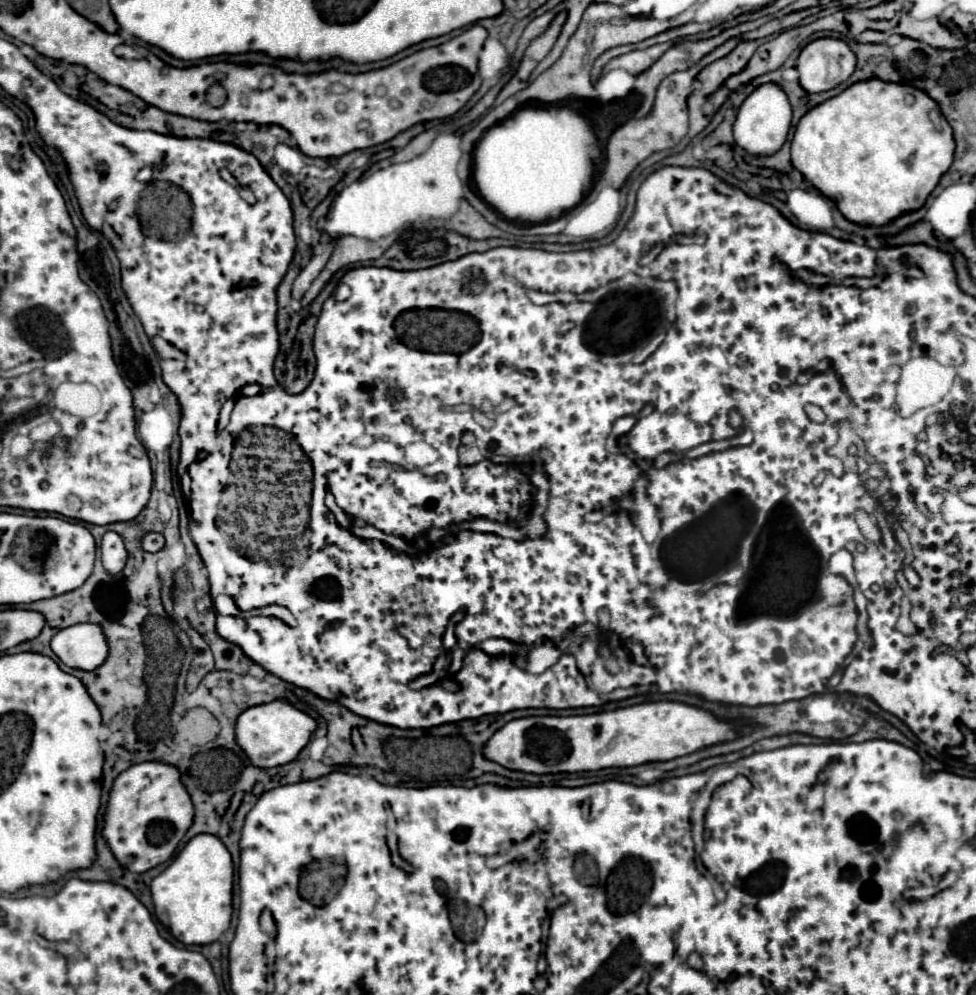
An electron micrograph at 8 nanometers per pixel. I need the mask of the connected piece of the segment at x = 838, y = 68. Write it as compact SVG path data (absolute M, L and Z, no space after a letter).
M820 38L800 52L796 70L806 92L824 92L850 78L854 72L854 52L842 40Z

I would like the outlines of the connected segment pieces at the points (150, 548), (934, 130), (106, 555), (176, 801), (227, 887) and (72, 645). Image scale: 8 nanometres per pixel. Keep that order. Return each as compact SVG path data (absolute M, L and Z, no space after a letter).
M150 533L144 536L142 547L146 552L158 552L164 548L164 536L160 533Z
M856 82L854 86L846 88L842 94L838 94L836 98L830 98L822 104L818 104L816 108L812 108L810 112L806 112L798 126L796 126L796 138L792 138L792 166L814 186L818 188L826 198L834 200L838 210L842 212L842 216L854 224L864 224L864 226L884 226L888 222L892 222L894 218L906 214L906 212L914 212L918 208L924 206L926 198L930 196L930 192L936 188L936 184L940 182L940 176L944 172L948 172L952 160L954 160L954 138L952 138L952 128L946 122L946 118L942 116L942 112L938 110L938 104L928 96L922 94L922 90L914 90L912 86L894 86L894 82Z
M106 532L100 546L100 560L110 576L118 576L128 560L128 550L116 532Z
M134 764L116 776L104 812L102 836L116 860L130 872L146 872L166 862L194 820L194 806L174 766Z
M198 834L194 836L182 850L180 854L152 880L152 902L154 902L154 912L156 912L156 918L162 920L168 928L170 928L170 934L182 942L182 944L210 944L210 942L216 942L230 926L230 918L232 918L232 878L234 878L234 866L232 866L232 858L230 858L230 852L226 850L226 846L222 846L222 842L214 836L214 834Z
M74 624L50 640L52 652L70 668L96 670L108 656L106 636L100 626Z

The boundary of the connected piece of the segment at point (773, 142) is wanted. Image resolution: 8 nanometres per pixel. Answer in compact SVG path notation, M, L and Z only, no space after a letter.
M762 84L740 106L732 128L734 140L740 148L744 148L752 156L772 156L786 142L790 120L792 120L792 108L784 90L776 84Z

